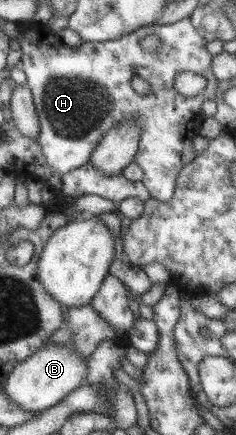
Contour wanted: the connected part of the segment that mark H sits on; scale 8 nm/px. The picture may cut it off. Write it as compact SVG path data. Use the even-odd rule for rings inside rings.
M187 17L173 24L147 25L117 40L83 41L78 48L66 46L61 37L46 23L39 24L39 22L31 21L19 22L16 25L19 30L16 38L23 51L21 68L26 73L27 87L31 90L41 128L37 140L42 146L42 153L48 165L61 174L65 174L89 163L89 156L99 141L103 140L115 126L134 118L142 127L142 136L139 139L136 155L137 163L144 172L141 182L154 200L160 202L172 200L178 180L177 174L183 170L185 164L193 162L197 154L193 139L200 136L204 118L203 103L215 98L218 84L212 70L214 57L207 51L208 42L193 27L191 19ZM149 34L155 34L161 40L160 49L156 52L146 52L140 46L141 40ZM181 72L193 72L203 76L208 83L203 93L191 98L180 94L175 87L175 78ZM135 76L147 81L151 90L146 94L137 94L131 86L131 81Z

